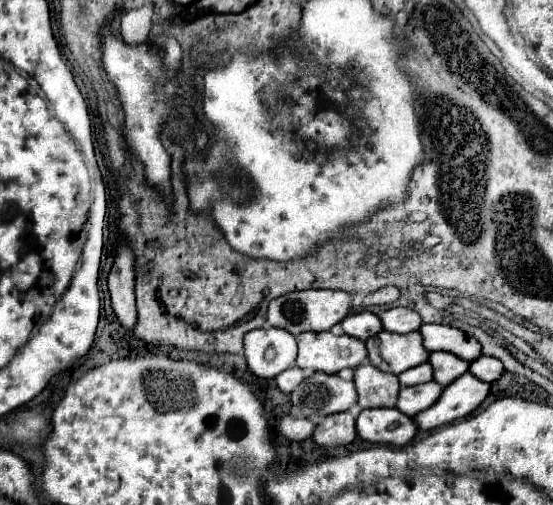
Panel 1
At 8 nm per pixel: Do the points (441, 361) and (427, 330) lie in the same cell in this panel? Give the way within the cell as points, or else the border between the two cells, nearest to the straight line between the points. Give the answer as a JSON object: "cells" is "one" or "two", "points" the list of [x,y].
{"cells":"two","points":[[431,353],[437,351],[451,352],[452,354],[456,354],[456,356],[463,358],[463,361],[468,361],[470,363]]}

